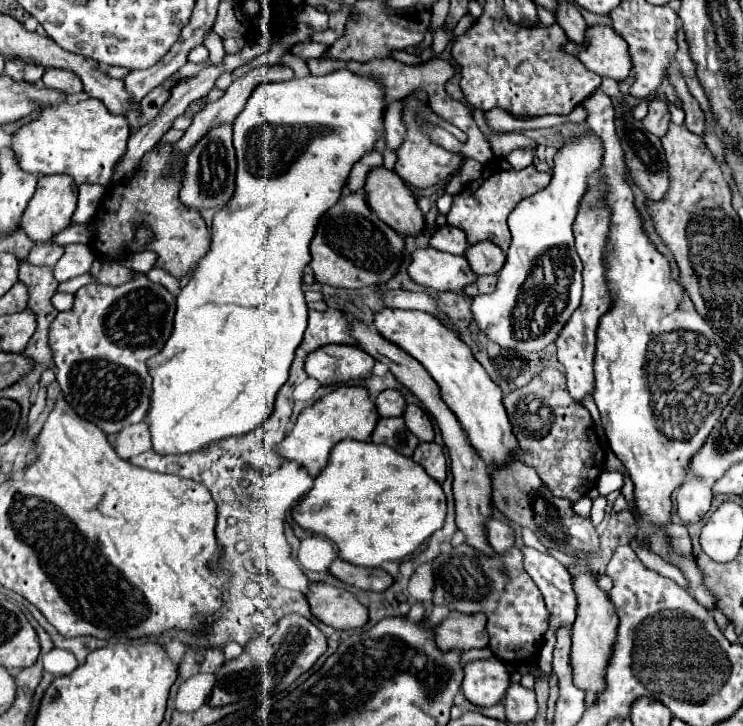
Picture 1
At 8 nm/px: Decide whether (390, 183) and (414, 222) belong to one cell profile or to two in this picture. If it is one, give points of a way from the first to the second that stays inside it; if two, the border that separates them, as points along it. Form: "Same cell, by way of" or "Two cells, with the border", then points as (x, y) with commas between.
Same cell, by way of (406, 201)

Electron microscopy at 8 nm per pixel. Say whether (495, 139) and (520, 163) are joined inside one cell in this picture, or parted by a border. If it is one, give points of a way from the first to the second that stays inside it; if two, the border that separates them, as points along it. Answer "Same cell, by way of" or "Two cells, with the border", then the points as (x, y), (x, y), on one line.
Two cells, with the border (506, 159), (508, 158), (508, 155), (512, 151), (514, 151), (514, 149), (526, 147), (536, 148)

